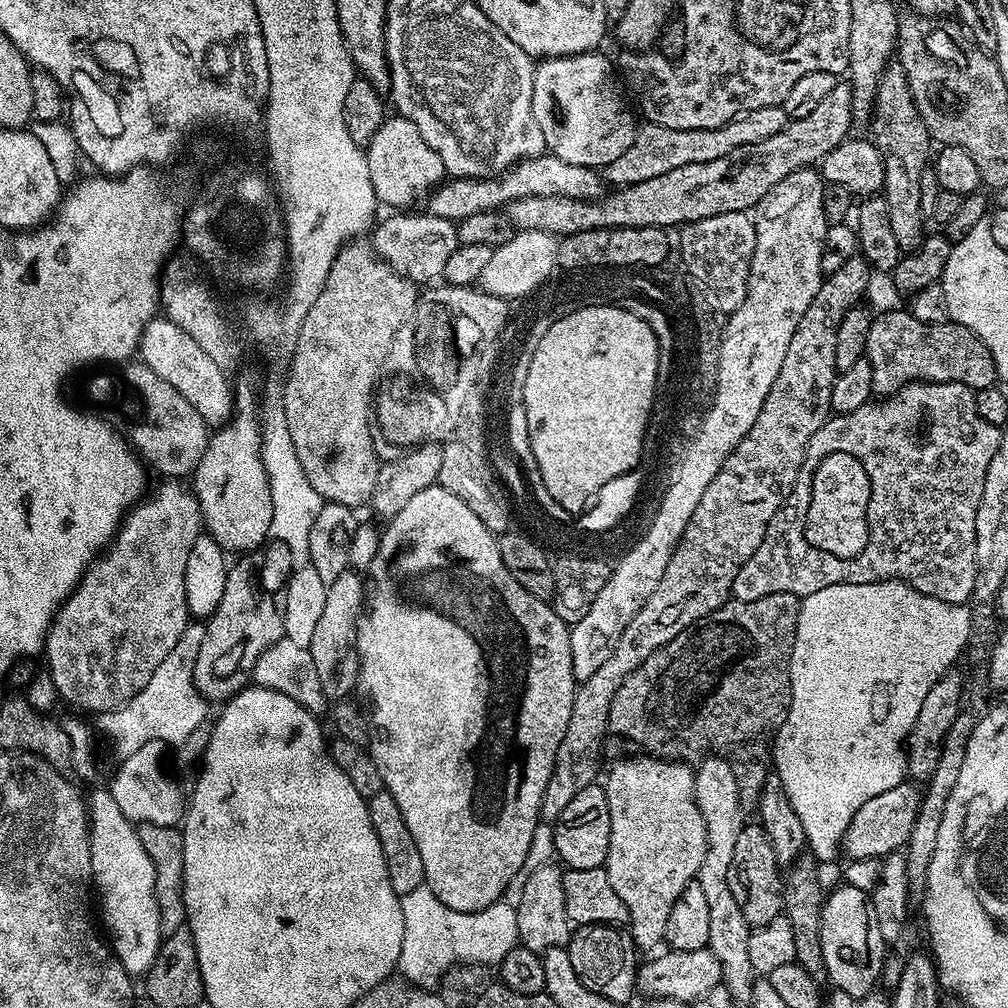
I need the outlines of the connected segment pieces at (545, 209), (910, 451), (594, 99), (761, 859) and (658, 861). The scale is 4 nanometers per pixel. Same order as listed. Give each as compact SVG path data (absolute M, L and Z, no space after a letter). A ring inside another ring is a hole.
M838 82L822 102L818 102L817 108L810 110L806 118L797 120L789 119L788 125L778 134L770 134L770 138L762 138L762 142L754 142L750 146L742 146L738 150L730 150L730 154L722 154L722 158L714 158L712 162L690 162L690 166L678 166L678 170L670 170L666 174L658 174L658 178L646 178L646 182L626 184L615 190L605 191L604 195L595 200L579 200L578 198L566 198L565 196L527 196L518 198L506 205L506 211L513 229L529 232L549 232L551 236L563 238L573 236L586 230L598 230L599 228L641 228L642 226L654 226L665 230L675 229L701 220L702 218L714 218L714 214L730 214L731 212L748 212L755 209L760 199L786 174L794 174L799 168L809 168L819 165L825 154L834 150L842 141L849 139L848 132L854 127L852 118L852 86L847 82Z
M913 382L899 388L892 396L876 398L858 406L858 410L829 415L827 424L821 426L808 443L796 485L785 498L784 505L774 514L768 532L762 538L762 546L758 546L758 550L754 550L754 554L738 570L738 578L734 578L732 583L732 596L737 600L754 602L754 598L762 598L766 594L789 592L803 598L814 594L814 590L826 590L826 586L835 584L902 580L924 596L933 596L951 604L968 604L976 577L974 522L982 502L986 470L990 470L990 458L994 458L999 445L1000 429L978 414L974 389L958 382ZM924 419L928 419L928 429L924 432L924 441L916 444L916 431ZM838 451L858 464L860 460L872 483L866 516L866 523L872 527L872 548L868 548L860 560L852 560L852 564L836 564L836 568L832 568L832 555L806 542L804 523L810 506L810 490L814 486L814 470L818 470L826 454Z
M593 50L573 56L549 56L541 59L534 70L534 118L542 130L545 149L551 155L562 158L562 162L574 162L574 166L597 170L603 170L607 164L614 162L614 158L630 150L638 127L638 120L632 117L627 102L616 89L613 61L611 64L602 53Z
M745 823L734 845L734 859L730 862L730 890L742 898L742 914L753 929L772 922L784 911L784 881L782 866L776 861L776 855L766 838L766 830L759 823Z
M632 754L628 760L620 760L608 772L608 781L603 781L602 787L608 805L610 806L610 846L608 847L608 877L610 878L610 886L614 886L618 898L622 898L622 902L626 905L628 911L628 924L630 931L630 939L637 949L652 948L657 943L663 941L666 934L666 922L670 918L670 910L674 910L674 902L678 902L678 894L682 894L682 890L686 890L686 886L693 883L696 878L696 872L702 866L702 858L706 858L706 822L702 822L702 810L698 810L698 802L694 794L694 772L687 763L678 760L666 760L658 756L646 756L643 754Z

